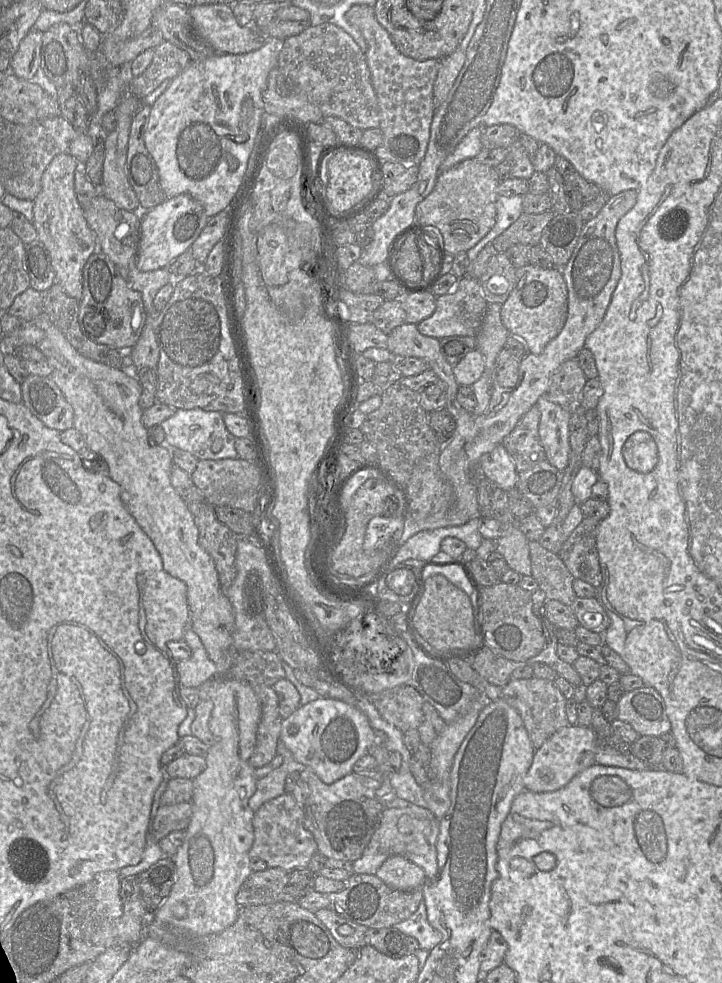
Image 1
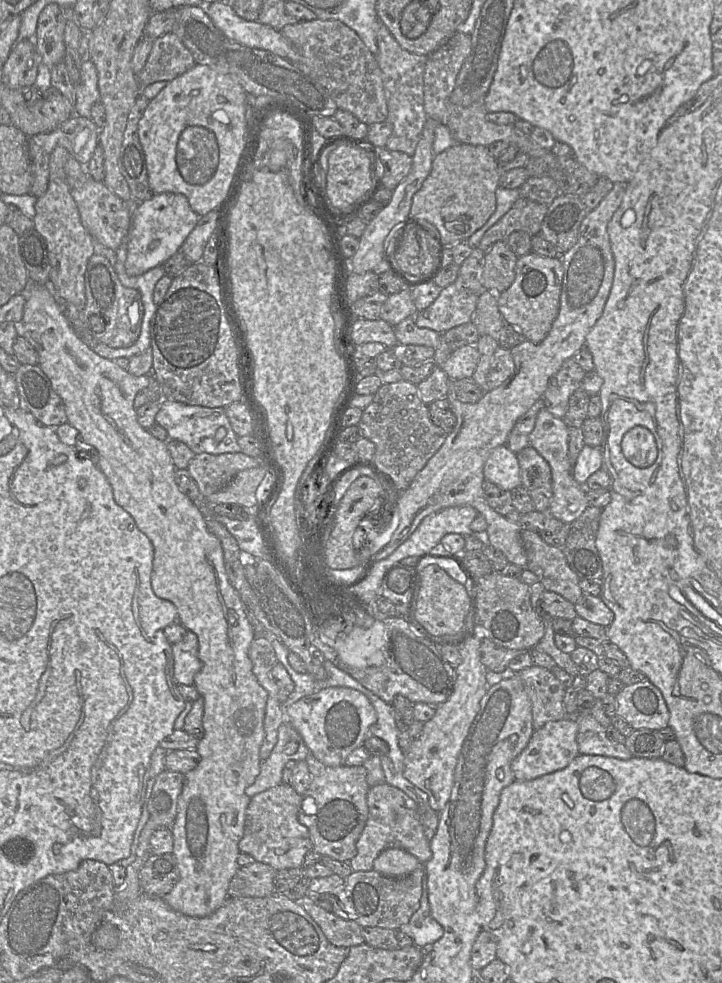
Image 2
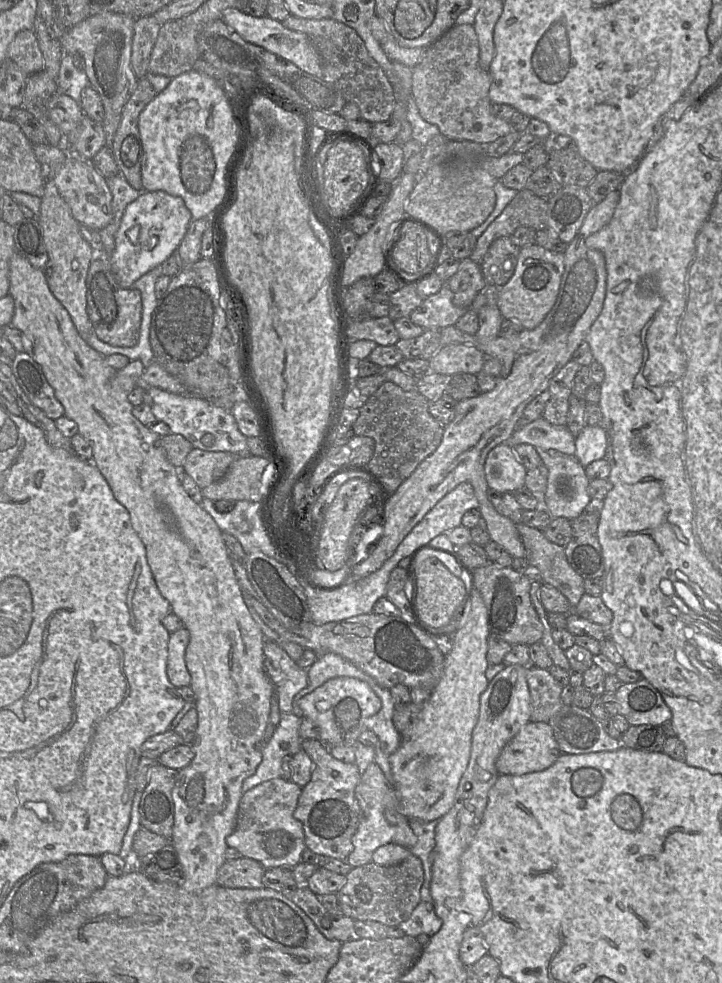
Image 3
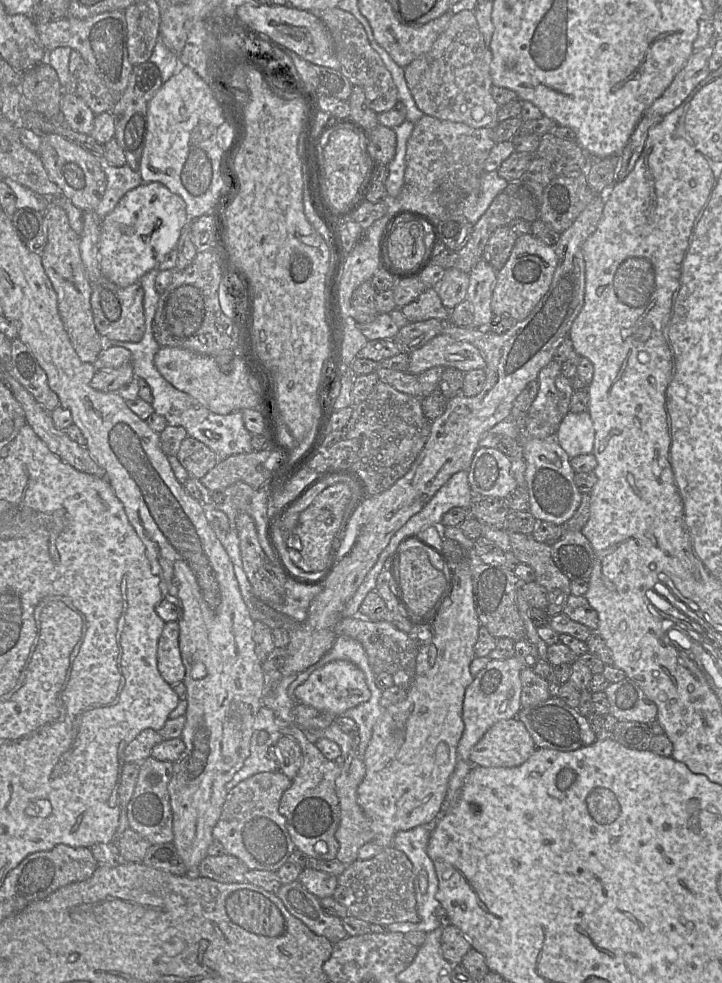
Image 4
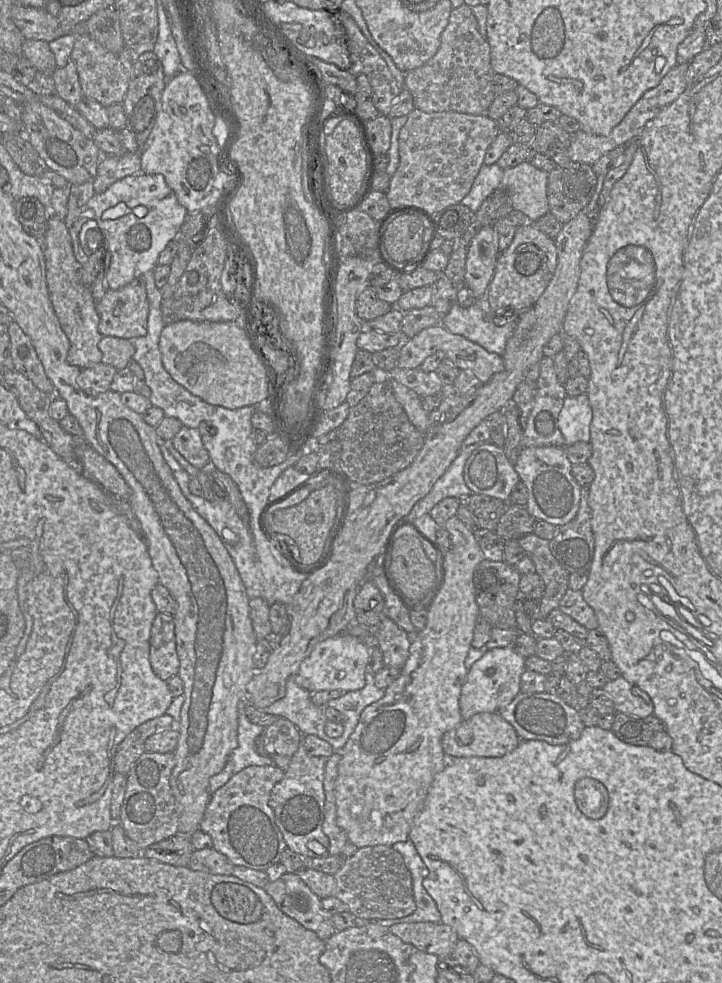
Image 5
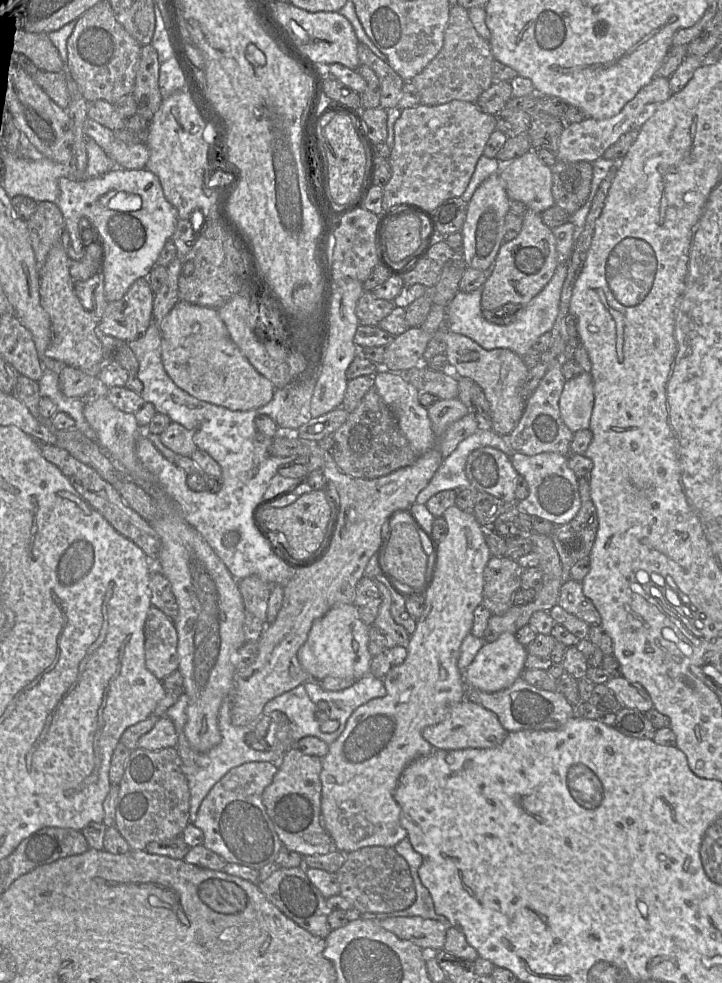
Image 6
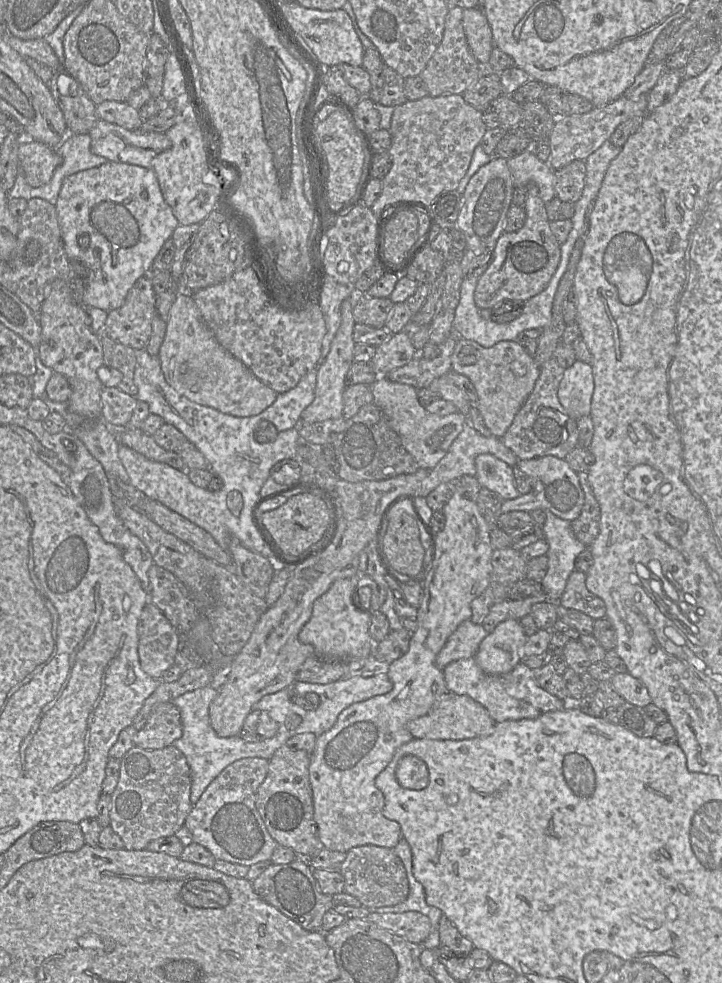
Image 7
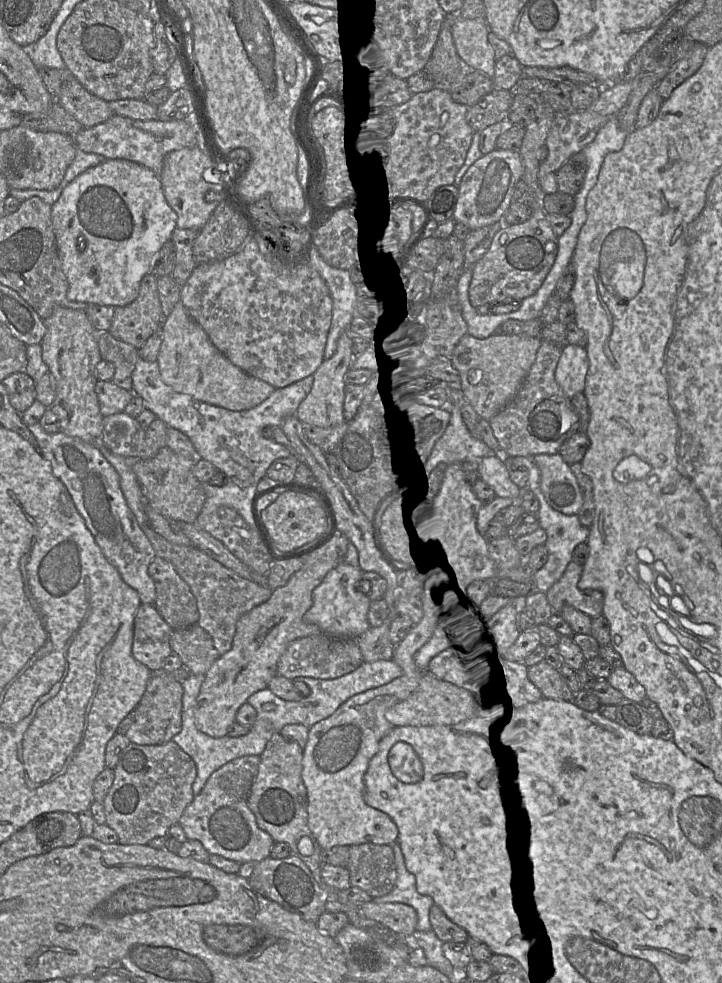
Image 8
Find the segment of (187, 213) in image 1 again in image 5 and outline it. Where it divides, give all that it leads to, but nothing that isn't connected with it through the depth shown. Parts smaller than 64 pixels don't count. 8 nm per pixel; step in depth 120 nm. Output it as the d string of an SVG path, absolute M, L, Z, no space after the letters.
M138 173L127 176L87 203L94 212L104 248L106 289L118 290L132 280L154 271L160 253L169 242L178 238L178 231L187 215L163 175Z

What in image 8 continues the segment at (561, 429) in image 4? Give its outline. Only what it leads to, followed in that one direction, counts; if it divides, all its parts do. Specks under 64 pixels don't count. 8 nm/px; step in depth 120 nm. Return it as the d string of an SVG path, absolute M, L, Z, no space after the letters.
M567 344L562 347L555 379L568 398L584 392L588 372L588 356L585 347Z

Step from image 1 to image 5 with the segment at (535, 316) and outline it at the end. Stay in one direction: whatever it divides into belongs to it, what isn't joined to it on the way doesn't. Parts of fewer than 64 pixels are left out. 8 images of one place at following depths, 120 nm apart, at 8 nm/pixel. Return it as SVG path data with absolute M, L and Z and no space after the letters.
M534 222L516 228L511 244L498 255L493 277L484 298L484 305L488 312L495 312L502 308L511 308L520 313L531 308L545 291L552 279L557 266L557 250L552 238L540 231Z

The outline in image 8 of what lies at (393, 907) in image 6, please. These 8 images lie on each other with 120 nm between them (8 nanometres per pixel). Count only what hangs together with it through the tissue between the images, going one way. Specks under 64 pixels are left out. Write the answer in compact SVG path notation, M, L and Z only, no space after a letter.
M371 842L349 846L350 858L348 870L351 886L359 887L371 897L384 896L390 893L397 880L396 862L391 845L375 844Z

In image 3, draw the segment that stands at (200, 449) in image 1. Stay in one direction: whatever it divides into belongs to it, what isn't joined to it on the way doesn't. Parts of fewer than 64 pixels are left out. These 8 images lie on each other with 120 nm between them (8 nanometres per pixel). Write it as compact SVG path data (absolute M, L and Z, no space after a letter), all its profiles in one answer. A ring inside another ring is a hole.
M150 387L153 398L152 412L156 420L164 422L170 428L171 433L180 434L186 438L193 448L211 452L232 452L238 455L250 456L247 448L247 437L238 429L236 420L231 411L215 406L206 399L198 398L190 394L174 394L157 387ZM204 434L214 436L214 444L206 446L201 438Z

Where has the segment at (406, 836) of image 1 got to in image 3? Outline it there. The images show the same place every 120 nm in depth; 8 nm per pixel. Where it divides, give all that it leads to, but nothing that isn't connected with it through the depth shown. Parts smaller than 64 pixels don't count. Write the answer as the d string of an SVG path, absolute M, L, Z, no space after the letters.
M371 763L361 774L355 788L355 797L361 808L361 819L352 837L354 849L346 859L352 868L373 862L374 851L385 844L393 843L408 849L417 844L418 838L409 820L399 812L400 802L395 782L387 780L379 765Z

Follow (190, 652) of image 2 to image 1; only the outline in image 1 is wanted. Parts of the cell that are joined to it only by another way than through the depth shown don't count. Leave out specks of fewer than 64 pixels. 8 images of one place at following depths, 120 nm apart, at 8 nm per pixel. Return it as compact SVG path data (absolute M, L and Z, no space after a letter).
M188 626L184 640L191 649L191 657L176 661L180 687L199 688L206 681L217 677L215 663L209 658L199 636Z

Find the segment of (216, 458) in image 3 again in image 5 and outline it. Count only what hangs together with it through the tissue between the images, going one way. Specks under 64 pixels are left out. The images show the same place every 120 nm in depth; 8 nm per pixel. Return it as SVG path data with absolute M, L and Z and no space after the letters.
M183 426L173 437L171 446L195 468L207 470L211 467L209 453L203 446L198 428Z

